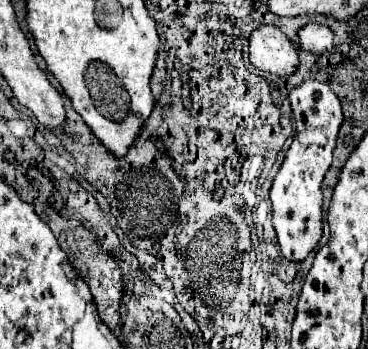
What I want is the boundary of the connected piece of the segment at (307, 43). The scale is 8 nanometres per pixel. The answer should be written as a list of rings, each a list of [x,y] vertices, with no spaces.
[[[307,23],[297,31],[299,37],[299,47],[307,53],[313,55],[323,55],[323,53],[331,53],[333,51],[333,29],[329,25],[323,23]]]

